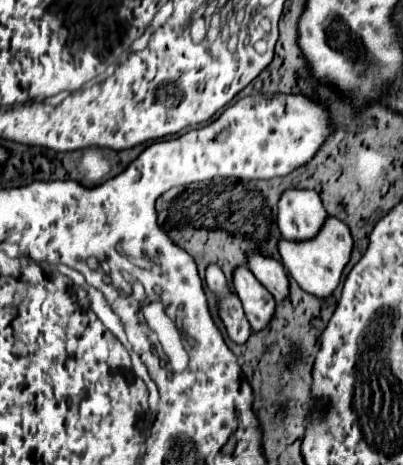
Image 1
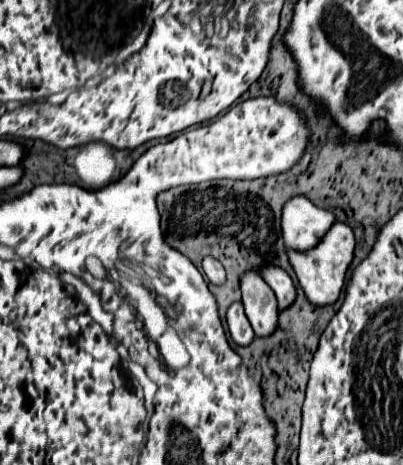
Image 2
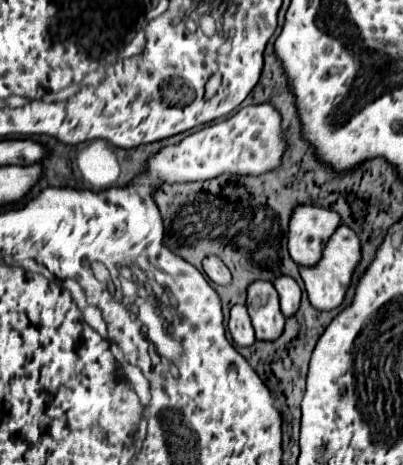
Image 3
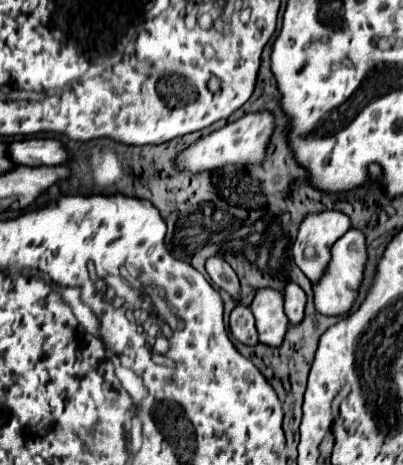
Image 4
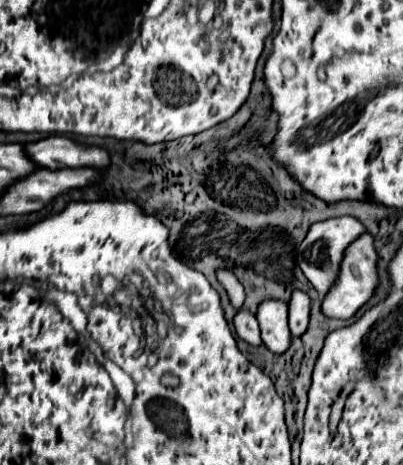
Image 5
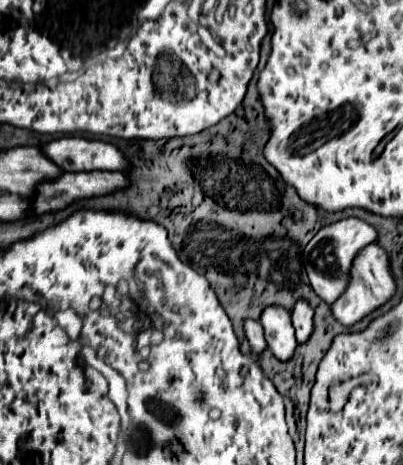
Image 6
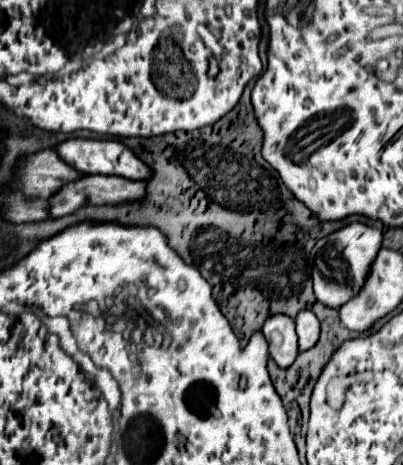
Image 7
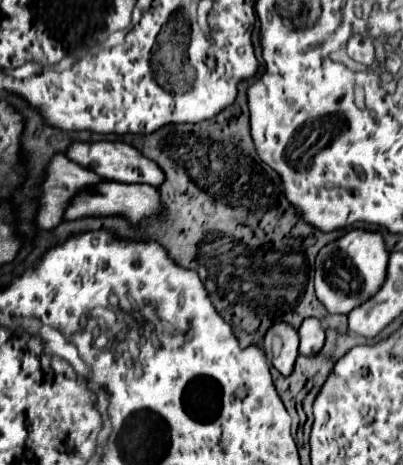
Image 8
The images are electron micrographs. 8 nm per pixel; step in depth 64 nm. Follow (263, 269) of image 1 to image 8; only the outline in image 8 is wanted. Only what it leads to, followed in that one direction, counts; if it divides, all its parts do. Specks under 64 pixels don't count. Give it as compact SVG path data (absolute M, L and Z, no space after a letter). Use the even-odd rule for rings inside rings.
M316 318L304 320L298 330L298 336L300 336L300 354L304 354L304 356L316 356L316 352L320 352L320 348L324 346L324 340L326 340L324 328L322 328L320 320L316 320Z

